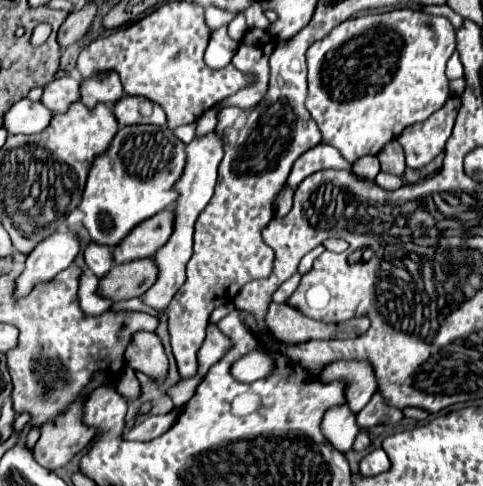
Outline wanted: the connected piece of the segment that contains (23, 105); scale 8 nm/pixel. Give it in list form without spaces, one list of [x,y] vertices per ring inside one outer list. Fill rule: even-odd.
[[[24,98],[6,112],[4,128],[10,134],[38,134],[50,124],[52,116],[54,114],[42,102]]]

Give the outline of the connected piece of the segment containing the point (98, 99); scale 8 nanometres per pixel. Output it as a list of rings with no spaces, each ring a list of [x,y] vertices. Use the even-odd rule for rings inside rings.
[[[104,72],[94,78],[84,80],[80,92],[82,92],[82,104],[86,108],[94,108],[96,104],[114,106],[124,96],[118,74],[114,72]]]

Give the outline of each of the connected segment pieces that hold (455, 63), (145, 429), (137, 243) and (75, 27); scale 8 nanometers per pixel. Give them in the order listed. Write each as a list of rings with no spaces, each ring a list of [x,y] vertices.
[[[454,52],[454,56],[450,56],[450,64],[446,66],[446,76],[448,76],[450,80],[464,76],[464,72],[462,72],[462,62],[460,62],[460,58],[458,58],[458,52]]]
[[[170,412],[164,416],[148,416],[142,424],[130,428],[124,432],[124,440],[140,440],[140,442],[148,442],[158,438],[160,434],[164,434],[166,430],[170,430],[178,418],[178,412]]]
[[[162,210],[158,216],[152,216],[150,220],[144,220],[134,228],[126,240],[114,250],[114,262],[130,262],[138,258],[148,258],[154,256],[158,248],[162,248],[170,234],[174,230],[174,212],[172,210]]]
[[[94,2],[84,4],[80,10],[74,10],[58,30],[60,48],[68,48],[70,44],[78,42],[88,32],[94,16],[96,16],[96,4]]]

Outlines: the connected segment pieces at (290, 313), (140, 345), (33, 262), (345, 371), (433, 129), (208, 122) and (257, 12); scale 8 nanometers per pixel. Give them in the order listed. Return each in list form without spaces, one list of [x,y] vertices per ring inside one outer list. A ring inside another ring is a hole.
[[[270,304],[266,324],[276,340],[284,344],[302,344],[308,340],[330,340],[346,338],[338,332],[336,324],[324,324],[312,320],[288,304]]]
[[[138,332],[126,348],[126,364],[132,370],[144,372],[152,380],[164,380],[168,376],[168,358],[164,354],[162,342],[156,334]]]
[[[58,230],[42,240],[26,258],[26,268],[16,280],[18,296],[26,296],[34,284],[52,280],[60,270],[68,268],[80,252],[80,238],[68,230]]]
[[[338,360],[320,373],[322,382],[346,380],[346,400],[352,414],[358,414],[376,392],[374,368],[366,360]]]
[[[450,96],[438,112],[428,116],[422,124],[406,128],[406,132],[398,136],[398,142],[406,152],[406,166],[422,168],[444,150],[444,144],[452,134],[458,108],[460,96]]]
[[[214,106],[206,114],[202,114],[202,118],[196,122],[198,124],[198,128],[196,128],[196,134],[198,136],[202,136],[206,132],[212,132],[216,128],[216,124],[218,124],[218,112],[220,112],[220,108]]]
[[[255,1],[243,14],[250,29],[258,28],[266,30],[271,24],[261,9],[260,1]]]

